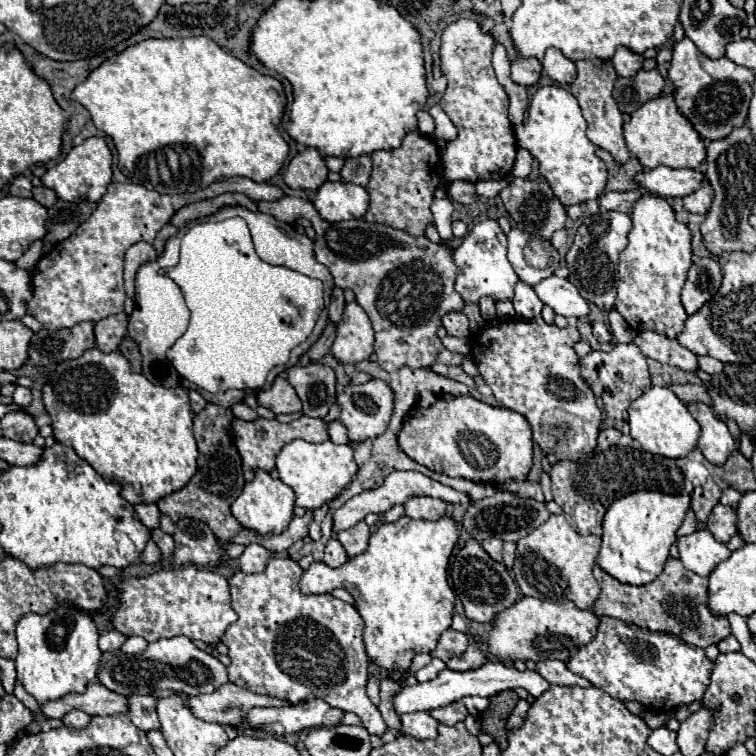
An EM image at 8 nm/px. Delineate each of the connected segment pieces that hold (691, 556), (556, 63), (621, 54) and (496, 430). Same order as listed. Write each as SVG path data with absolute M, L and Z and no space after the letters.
M708 528L678 538L678 550L684 566L700 576L708 576L720 562L724 562L724 558L730 556L726 544L718 542Z
M556 48L546 50L542 58L542 68L554 82L560 84L572 84L576 78L576 64Z
M620 46L616 50L616 56L612 56L612 64L616 66L618 76L626 76L626 78L636 76L636 72L642 70L642 62L644 62L644 56L632 52L626 46Z
M438 396L426 410L414 410L398 432L398 446L419 464L448 476L460 476L496 486L508 480L524 480L532 468L532 430L528 420L504 406L490 406L472 396Z

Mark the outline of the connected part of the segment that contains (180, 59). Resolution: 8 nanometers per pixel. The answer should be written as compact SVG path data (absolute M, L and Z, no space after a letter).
M192 36L192 38L170 38L170 40L144 40L138 42L130 48L126 48L122 54L102 62L96 70L92 70L92 74L80 84L76 86L76 90L72 92L72 100L80 102L84 108L90 110L94 126L112 136L114 146L118 150L118 168L136 184L146 186L148 190L156 190L158 194L184 194L184 192L196 192L196 190L204 190L210 184L218 182L218 180L226 180L226 178L234 178L234 176L244 176L250 178L254 182L266 182L272 176L278 174L278 170L282 168L284 160L288 158L288 144L282 138L282 134L278 132L278 124L282 120L284 114L284 106L286 106L286 94L284 94L284 86L280 80L276 80L274 76L264 76L258 70L250 68L248 64L244 64L240 58L232 56L228 50L224 50L222 46L218 46L212 38L206 36Z

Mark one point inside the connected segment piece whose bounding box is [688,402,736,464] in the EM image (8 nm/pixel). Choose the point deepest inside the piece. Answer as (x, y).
(716, 442)

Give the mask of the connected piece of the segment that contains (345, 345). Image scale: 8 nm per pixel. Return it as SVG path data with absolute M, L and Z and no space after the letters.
M348 302L342 320L336 326L336 340L332 354L342 364L358 364L370 354L374 344L374 330L370 318L364 314L358 302Z

